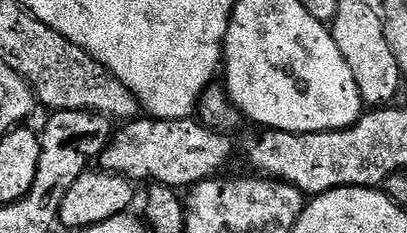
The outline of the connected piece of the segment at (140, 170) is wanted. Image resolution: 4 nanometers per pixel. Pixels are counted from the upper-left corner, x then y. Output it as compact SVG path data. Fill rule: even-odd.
M138 117L126 122L102 152L99 163L104 170L127 179L149 179L176 189L192 189L205 179L220 176L233 159L233 139L220 130L207 127L196 118L158 119Z

